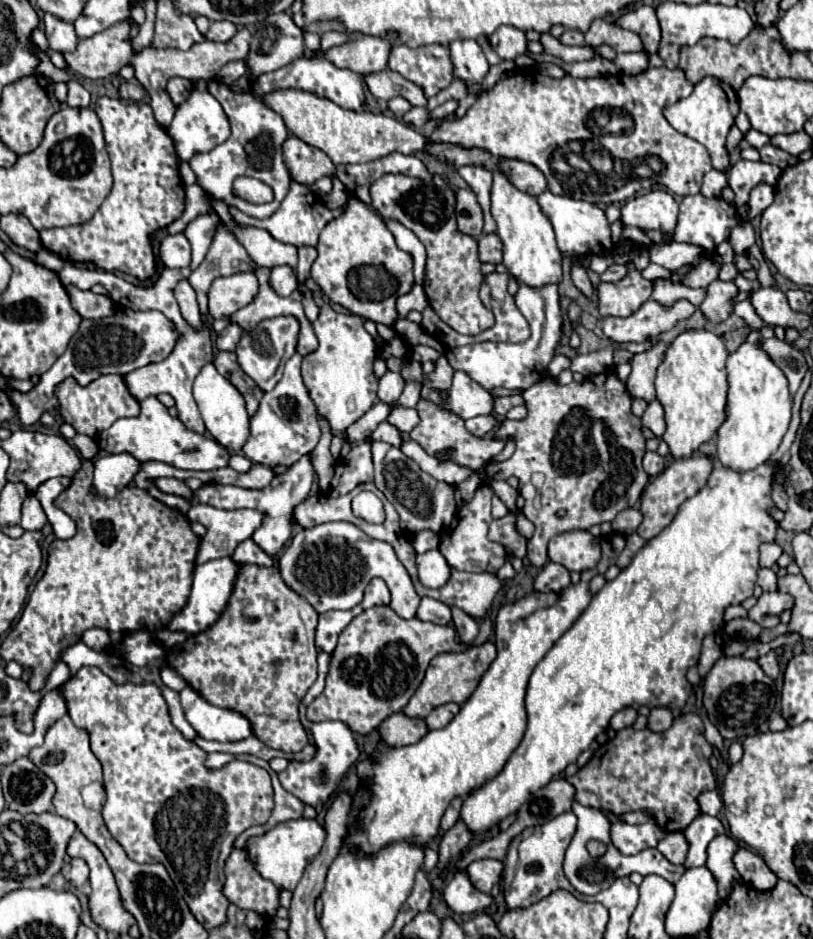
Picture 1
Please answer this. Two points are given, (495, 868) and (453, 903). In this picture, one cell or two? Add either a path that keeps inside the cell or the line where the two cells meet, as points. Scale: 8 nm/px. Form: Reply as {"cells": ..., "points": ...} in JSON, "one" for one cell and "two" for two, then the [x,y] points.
{"cells":"two","points":[[465,870],[466,875],[470,877],[470,881],[472,881],[472,883],[481,892],[490,893]]}

